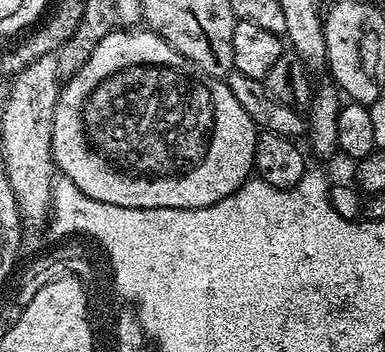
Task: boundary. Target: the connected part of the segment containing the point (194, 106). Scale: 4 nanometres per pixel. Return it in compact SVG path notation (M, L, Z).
M114 30L106 38L102 38L102 42L98 42L98 46L94 46L94 54L90 54L90 58L86 58L86 66L82 66L82 70L78 70L73 76L67 77L66 83L60 89L60 96L56 100L56 109L54 110L54 126L52 127L52 158L56 162L57 169L63 175L70 178L70 182L74 182L74 186L78 186L78 190L82 190L82 194L86 194L90 198L94 198L98 202L106 202L110 206L126 206L127 208L205 208L214 202L218 202L222 198L226 198L234 190L238 190L245 180L249 179L250 173L253 171L252 163L254 162L254 150L256 149L256 137L258 129L256 123L250 118L250 114L246 114L246 110L242 110L242 106L238 106L234 94L230 94L227 83L223 79L208 76L200 71L199 68L192 67L192 63L182 54L178 54L173 48L166 43L163 38L156 36L147 30Z

